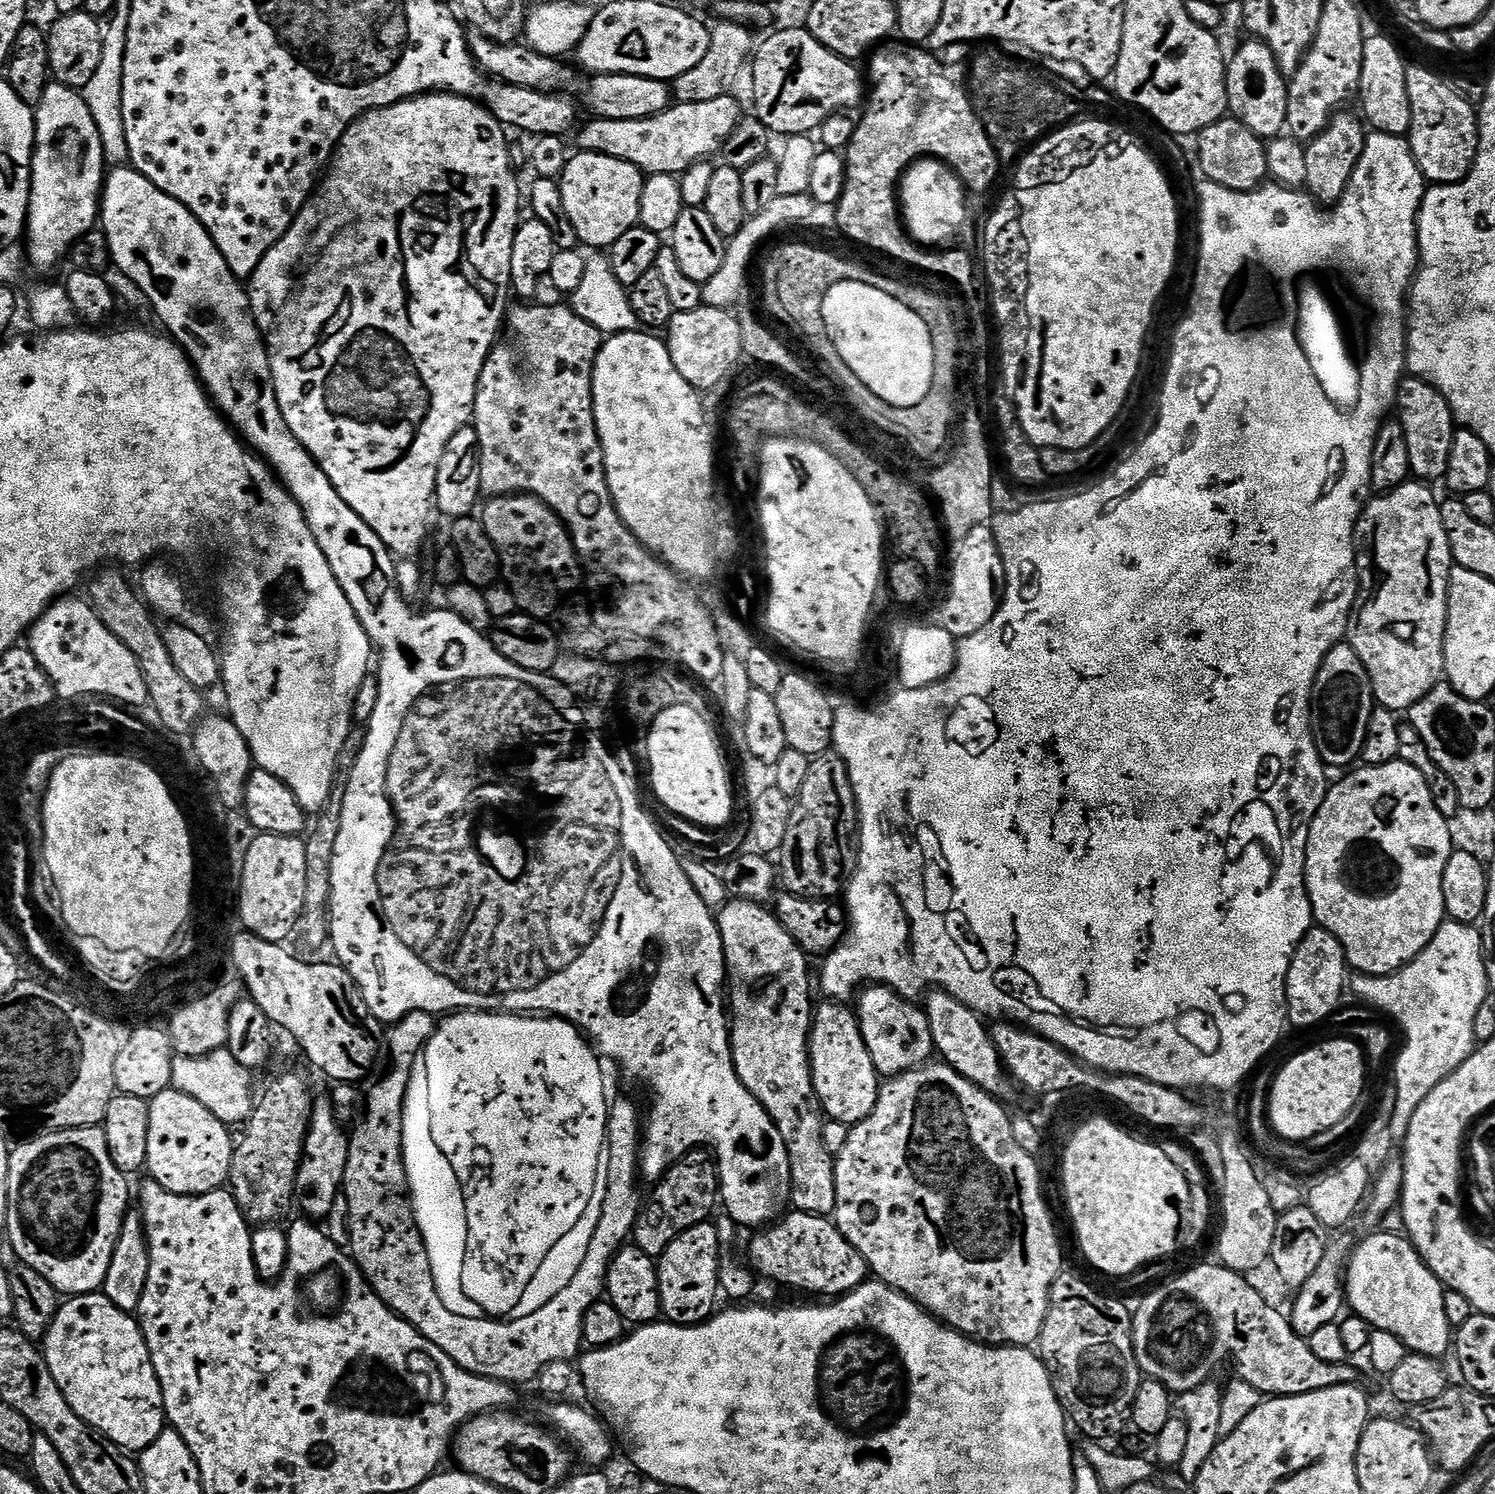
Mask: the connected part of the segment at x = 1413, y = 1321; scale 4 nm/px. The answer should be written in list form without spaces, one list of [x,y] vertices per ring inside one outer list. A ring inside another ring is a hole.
[[[1372,1234],[1348,1258],[1345,1269],[1347,1305],[1375,1331],[1394,1334],[1409,1351],[1441,1359],[1452,1346],[1452,1327],[1445,1310],[1446,1289],[1424,1264],[1411,1240],[1398,1234]]]

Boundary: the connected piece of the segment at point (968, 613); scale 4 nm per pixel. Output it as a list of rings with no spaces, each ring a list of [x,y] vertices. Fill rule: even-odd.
[[[991,527],[975,528],[966,534],[966,538],[959,541],[956,552],[956,561],[952,564],[952,585],[948,588],[948,601],[940,612],[939,623],[951,636],[963,638],[970,634],[978,634],[986,622],[994,618],[996,609],[999,608],[1002,599],[1002,585],[1004,582],[1004,563],[1000,557],[1000,551],[996,545],[996,539]]]

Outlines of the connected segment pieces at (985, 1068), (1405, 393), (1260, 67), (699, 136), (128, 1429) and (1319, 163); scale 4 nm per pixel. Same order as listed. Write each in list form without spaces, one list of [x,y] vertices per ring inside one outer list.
[[[939,990],[929,991],[923,997],[922,1007],[928,1015],[932,1046],[939,1059],[954,1070],[958,1070],[962,1078],[974,1082],[992,1096],[1004,1098],[1008,1092],[1008,1084],[1010,1085],[1010,1076],[1000,1060],[991,1031],[986,1027],[980,1013],[958,1002],[958,998],[954,998],[949,992]]]
[[[1405,375],[1400,381],[1400,389],[1396,395],[1395,407],[1400,408],[1398,419],[1404,427],[1406,446],[1410,446],[1410,466],[1412,476],[1420,482],[1443,481],[1448,472],[1450,462],[1450,446],[1454,442],[1454,434],[1458,425],[1453,417],[1446,398],[1434,386],[1417,376]]]
[[[1248,38],[1233,56],[1231,53],[1226,64],[1226,90],[1228,112],[1254,134],[1261,138],[1271,138],[1285,131],[1288,80],[1280,73],[1270,46],[1255,38]]]
[[[732,95],[711,99],[710,102],[694,102],[693,104],[673,103],[666,111],[659,112],[650,118],[634,118],[633,120],[601,120],[589,119],[589,124],[580,132],[579,151],[606,154],[610,158],[618,158],[622,162],[630,162],[639,172],[648,176],[675,176],[687,172],[700,161],[707,161],[716,152],[723,149],[730,134],[734,134],[734,126],[742,119],[740,104]]]
[[[103,1291],[65,1299],[57,1308],[56,1317],[53,1318],[50,1330],[42,1341],[42,1351],[46,1362],[50,1366],[50,1374],[54,1374],[54,1382],[58,1382],[58,1390],[62,1390],[62,1394],[66,1398],[66,1402],[70,1402],[74,1414],[78,1414],[78,1418],[82,1418],[87,1422],[92,1427],[93,1432],[105,1436],[107,1440],[112,1440],[119,1448],[124,1449],[129,1454],[139,1454],[150,1447],[154,1442],[154,1438],[158,1438],[158,1434],[166,1431],[162,1390],[158,1382],[158,1374],[154,1370],[154,1362],[150,1358],[150,1350],[146,1346],[146,1338],[140,1329],[140,1321],[133,1313],[118,1310],[118,1306],[114,1306],[114,1302],[110,1302],[110,1298],[106,1298]]]
[[[1348,110],[1337,111],[1326,126],[1326,130],[1315,136],[1313,140],[1307,141],[1306,144],[1306,191],[1321,206],[1335,206],[1342,198],[1342,194],[1346,194],[1346,186],[1358,166],[1358,158],[1362,158],[1366,139],[1365,121],[1355,111],[1354,113],[1344,111]]]

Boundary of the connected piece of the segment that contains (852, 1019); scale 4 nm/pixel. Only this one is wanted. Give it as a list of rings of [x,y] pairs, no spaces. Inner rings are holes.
[[[824,1002],[815,1009],[812,1021],[812,1035],[808,1037],[808,1060],[812,1063],[812,1081],[820,1107],[829,1121],[851,1126],[862,1122],[872,1113],[878,1102],[882,1077],[874,1066],[874,1058],[870,1058],[870,1050],[866,1050],[866,1042],[860,1033],[860,1021],[857,1013],[852,1012],[840,1002]]]

